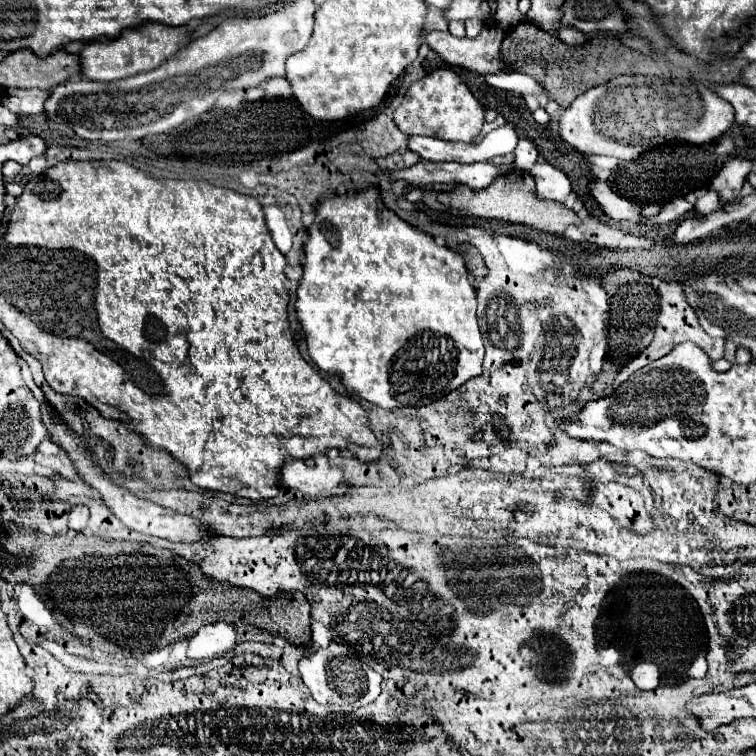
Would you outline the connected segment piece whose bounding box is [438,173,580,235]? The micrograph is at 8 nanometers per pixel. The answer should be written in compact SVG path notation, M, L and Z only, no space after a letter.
M528 173L502 175L500 179L496 179L496 183L492 183L486 189L480 189L480 191L474 191L464 185L456 185L454 191L438 193L438 201L446 203L450 207L456 207L460 211L468 211L470 215L476 215L476 217L530 225L538 231L546 231L546 233L554 233L554 235L562 233L566 225L580 225L580 217L566 205L552 203L548 199L540 199L534 189L534 179Z

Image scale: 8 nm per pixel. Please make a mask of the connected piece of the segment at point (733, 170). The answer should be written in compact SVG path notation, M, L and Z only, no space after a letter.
M730 157L730 159L726 159L726 163L718 171L718 175L712 179L710 187L716 189L722 197L722 201L728 203L740 193L742 183L746 181L746 175L750 171L752 171L752 161L740 159L740 157Z

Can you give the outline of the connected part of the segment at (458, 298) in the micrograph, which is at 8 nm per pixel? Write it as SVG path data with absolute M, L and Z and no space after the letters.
M366 187L352 195L332 195L320 201L314 209L316 217L308 229L308 241L304 245L304 275L296 289L296 319L304 331L308 353L312 361L326 371L328 375L338 375L342 385L348 389L350 395L362 397L382 409L396 409L396 407L422 407L430 405L450 391L458 389L468 379L482 373L482 357L484 357L484 341L476 319L476 291L468 281L468 269L464 259L458 251L448 247L436 245L434 237L412 227L404 219L400 219L394 211L386 209L382 203L380 191L376 187Z

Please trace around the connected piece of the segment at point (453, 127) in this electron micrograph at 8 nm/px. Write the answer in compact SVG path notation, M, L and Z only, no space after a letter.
M436 69L410 85L404 101L394 113L394 121L406 135L428 135L446 141L472 143L484 125L484 115L486 107L470 93L466 83L452 69Z

